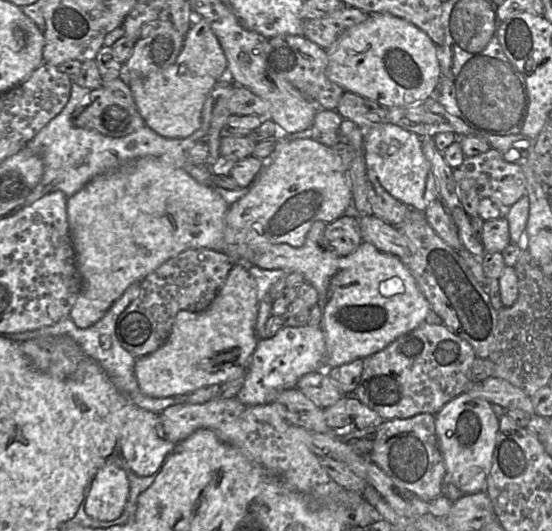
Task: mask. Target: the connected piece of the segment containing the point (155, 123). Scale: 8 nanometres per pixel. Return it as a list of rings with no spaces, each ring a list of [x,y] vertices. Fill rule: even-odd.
[[[200,17],[193,21],[183,48],[172,65],[144,78],[132,79],[128,87],[148,127],[164,138],[183,139],[200,128],[206,98],[214,94],[215,87],[227,75],[226,56],[208,21]]]

